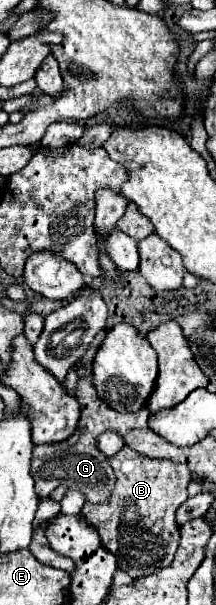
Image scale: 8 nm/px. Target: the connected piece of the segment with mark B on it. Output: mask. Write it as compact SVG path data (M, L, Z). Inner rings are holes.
M128 445L108 463L116 473L114 491L106 503L86 503L82 515L98 531L102 547L118 559L118 569L138 579L170 565L174 559L180 539L176 509L188 499L186 487L190 483L190 471L172 461L140 455Z

